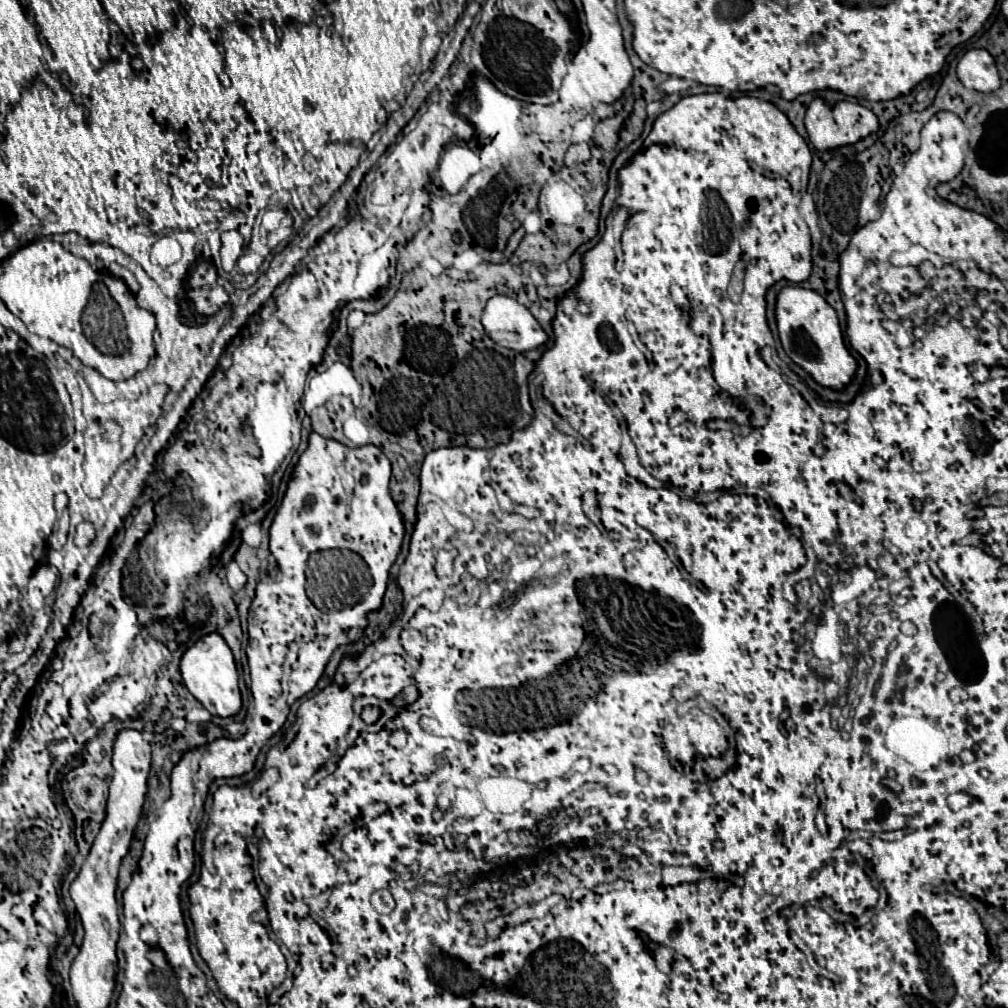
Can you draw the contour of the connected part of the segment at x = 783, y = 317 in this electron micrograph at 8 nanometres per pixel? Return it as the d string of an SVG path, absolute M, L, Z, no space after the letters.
M785 286L777 294L775 318L781 346L795 364L805 368L821 386L841 390L845 384L849 384L855 374L857 362L845 348L837 314L827 304L827 300L823 300L823 296L803 286Z

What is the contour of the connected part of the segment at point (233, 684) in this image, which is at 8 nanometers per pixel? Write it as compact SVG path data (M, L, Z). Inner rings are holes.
M211 632L199 638L191 648L185 650L181 656L181 676L187 686L187 690L211 712L221 718L235 716L241 710L241 692L239 692L239 674L235 666L235 658L227 646L227 642L221 638L221 634Z

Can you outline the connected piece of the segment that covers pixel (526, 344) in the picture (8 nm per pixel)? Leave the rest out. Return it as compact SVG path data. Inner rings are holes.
M493 296L481 316L487 336L505 348L525 352L547 342L547 334L531 312L509 296Z

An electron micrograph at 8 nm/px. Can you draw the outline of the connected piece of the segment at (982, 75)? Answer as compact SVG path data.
M969 50L957 64L957 76L961 80L977 80L977 86L997 86L999 72L987 50Z

